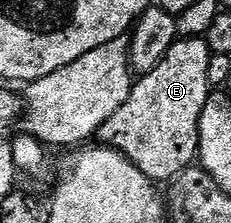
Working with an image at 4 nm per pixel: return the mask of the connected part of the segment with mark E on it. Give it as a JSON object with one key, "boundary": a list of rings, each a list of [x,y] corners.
{"boundary":[[[203,36],[177,39],[170,47],[166,59],[162,59],[162,63],[158,63],[158,67],[154,67],[149,73],[143,74],[133,84],[130,99],[126,99],[126,103],[122,103],[122,107],[118,107],[118,111],[114,111],[114,115],[110,115],[106,123],[102,123],[98,134],[99,144],[110,149],[119,149],[153,183],[171,183],[184,170],[193,168],[199,150],[199,119],[202,118],[202,111],[210,94],[208,68],[212,55],[212,49]]]}

